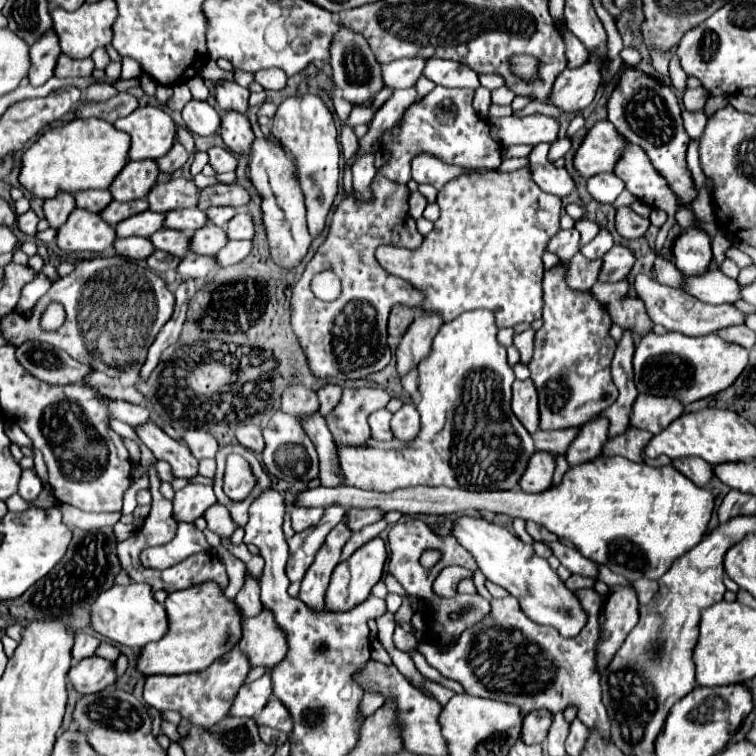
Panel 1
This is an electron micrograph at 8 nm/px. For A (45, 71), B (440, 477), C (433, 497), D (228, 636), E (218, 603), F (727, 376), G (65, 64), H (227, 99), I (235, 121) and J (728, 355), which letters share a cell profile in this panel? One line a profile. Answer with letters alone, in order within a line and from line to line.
A
B
C
D E
F J
G
H
I

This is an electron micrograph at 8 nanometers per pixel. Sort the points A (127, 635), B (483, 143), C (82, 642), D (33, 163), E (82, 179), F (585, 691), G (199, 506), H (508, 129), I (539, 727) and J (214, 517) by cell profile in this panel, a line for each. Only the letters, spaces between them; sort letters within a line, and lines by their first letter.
A
B
C
D E
F
G
H
I
J

